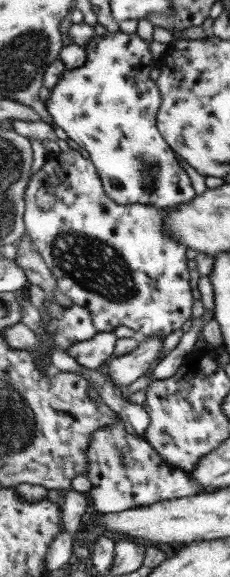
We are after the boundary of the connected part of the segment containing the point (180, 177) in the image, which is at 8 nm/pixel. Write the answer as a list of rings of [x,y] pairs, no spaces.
[[[118,30],[114,33],[107,31],[104,35],[96,34],[84,44],[86,62],[62,72],[46,106],[54,123],[90,154],[89,159],[96,164],[96,171],[102,177],[104,191],[118,205],[141,203],[166,210],[168,207],[174,209],[178,205],[186,205],[194,199],[196,192],[188,173],[177,161],[176,153],[157,128],[162,94],[156,82],[150,78],[150,70],[157,63],[151,54],[150,44],[136,32],[130,34]]]

